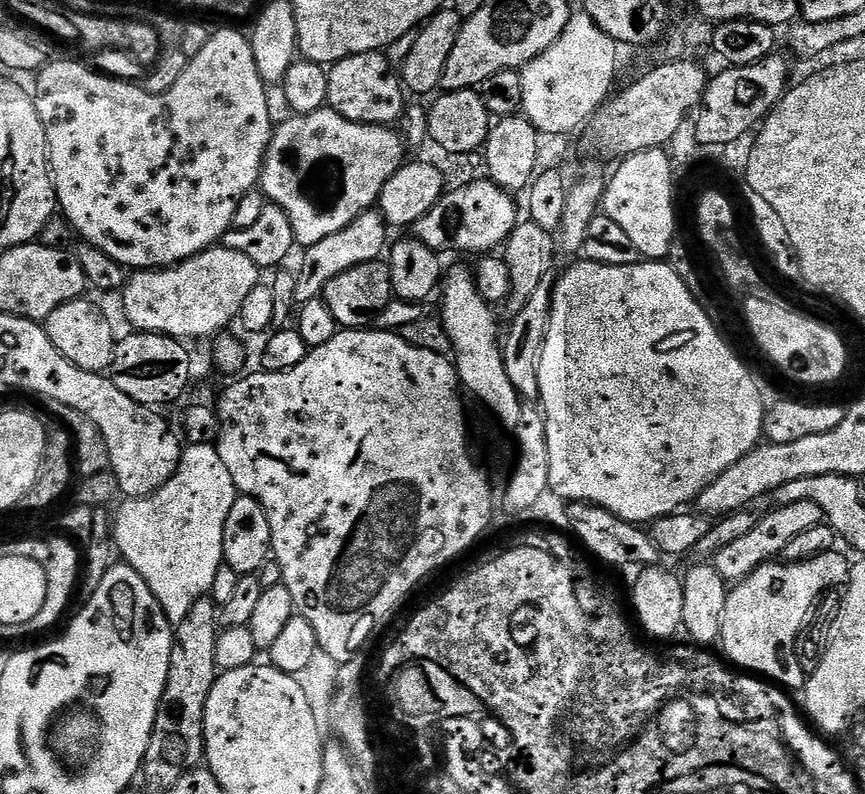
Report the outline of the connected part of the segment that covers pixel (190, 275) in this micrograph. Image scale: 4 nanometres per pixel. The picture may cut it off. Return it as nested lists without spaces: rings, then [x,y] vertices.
[[[223,246],[207,248],[171,268],[133,271],[122,289],[124,316],[137,332],[162,332],[181,342],[212,338],[239,317],[242,302],[261,280],[261,269],[246,254]]]

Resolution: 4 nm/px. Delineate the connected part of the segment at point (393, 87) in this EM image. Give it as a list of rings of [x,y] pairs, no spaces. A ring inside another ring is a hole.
[[[367,52],[366,54],[354,54],[350,58],[342,58],[342,62],[333,64],[327,69],[327,74],[327,107],[332,108],[338,114],[342,114],[347,120],[353,120],[359,124],[392,126],[403,116],[406,103],[406,89],[384,52]]]

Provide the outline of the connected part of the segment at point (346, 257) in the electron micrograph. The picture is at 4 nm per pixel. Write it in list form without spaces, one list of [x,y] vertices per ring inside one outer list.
[[[369,210],[362,213],[354,222],[350,222],[350,226],[338,230],[338,234],[330,234],[330,238],[322,238],[322,242],[314,242],[314,246],[303,249],[304,257],[300,260],[300,269],[295,269],[294,272],[297,305],[323,297],[327,283],[343,271],[380,260],[390,244],[388,232],[390,233],[390,226],[384,221],[384,215],[378,210]]]

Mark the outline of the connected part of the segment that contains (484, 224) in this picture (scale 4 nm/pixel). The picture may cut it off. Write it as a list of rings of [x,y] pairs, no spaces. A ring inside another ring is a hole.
[[[481,178],[464,184],[461,188],[445,191],[436,203],[414,226],[415,239],[421,240],[430,250],[444,254],[447,248],[456,252],[488,254],[499,249],[515,230],[517,197],[492,180]]]

